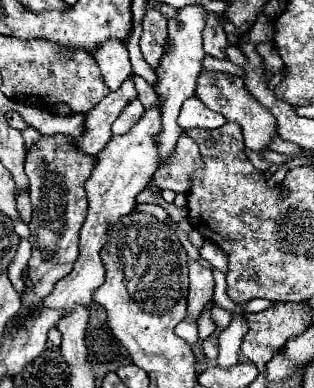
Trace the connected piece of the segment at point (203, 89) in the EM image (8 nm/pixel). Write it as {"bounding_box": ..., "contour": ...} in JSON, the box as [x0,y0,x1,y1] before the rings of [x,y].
{"bounding_box":[196,71,276,155],"contour":[[[202,71],[198,77],[198,87],[196,87],[196,97],[208,105],[208,109],[222,113],[226,121],[234,121],[242,127],[244,133],[244,145],[252,151],[258,151],[260,155],[268,151],[268,145],[272,143],[276,135],[276,119],[268,113],[266,107],[262,107],[244,87],[242,77],[234,77],[228,73],[218,73],[218,71]]]}

